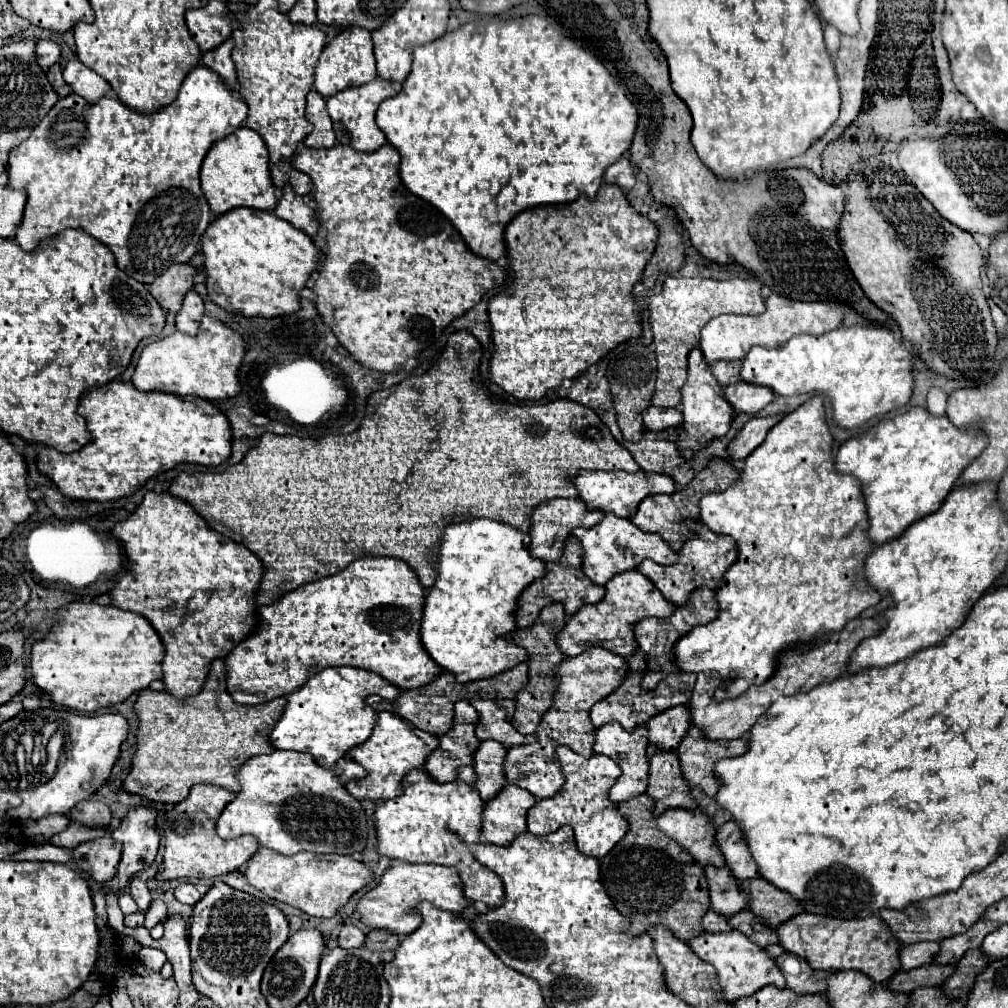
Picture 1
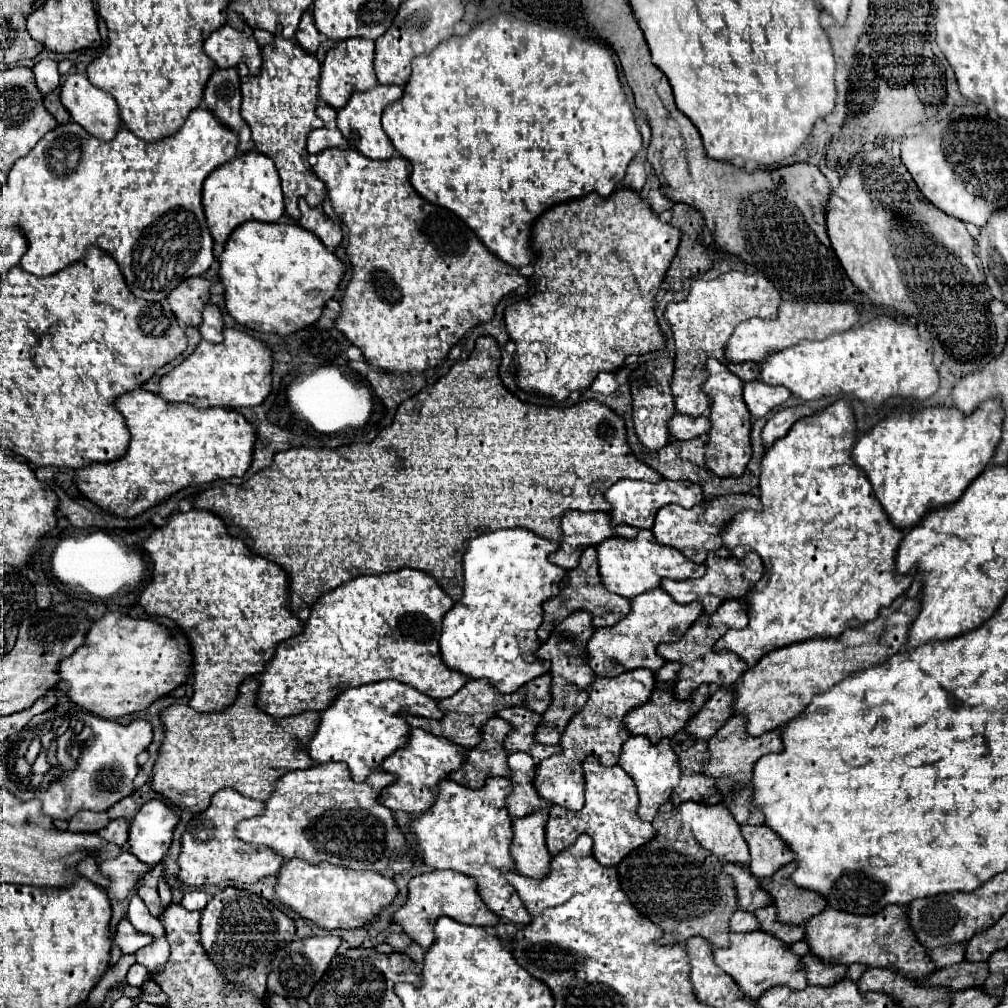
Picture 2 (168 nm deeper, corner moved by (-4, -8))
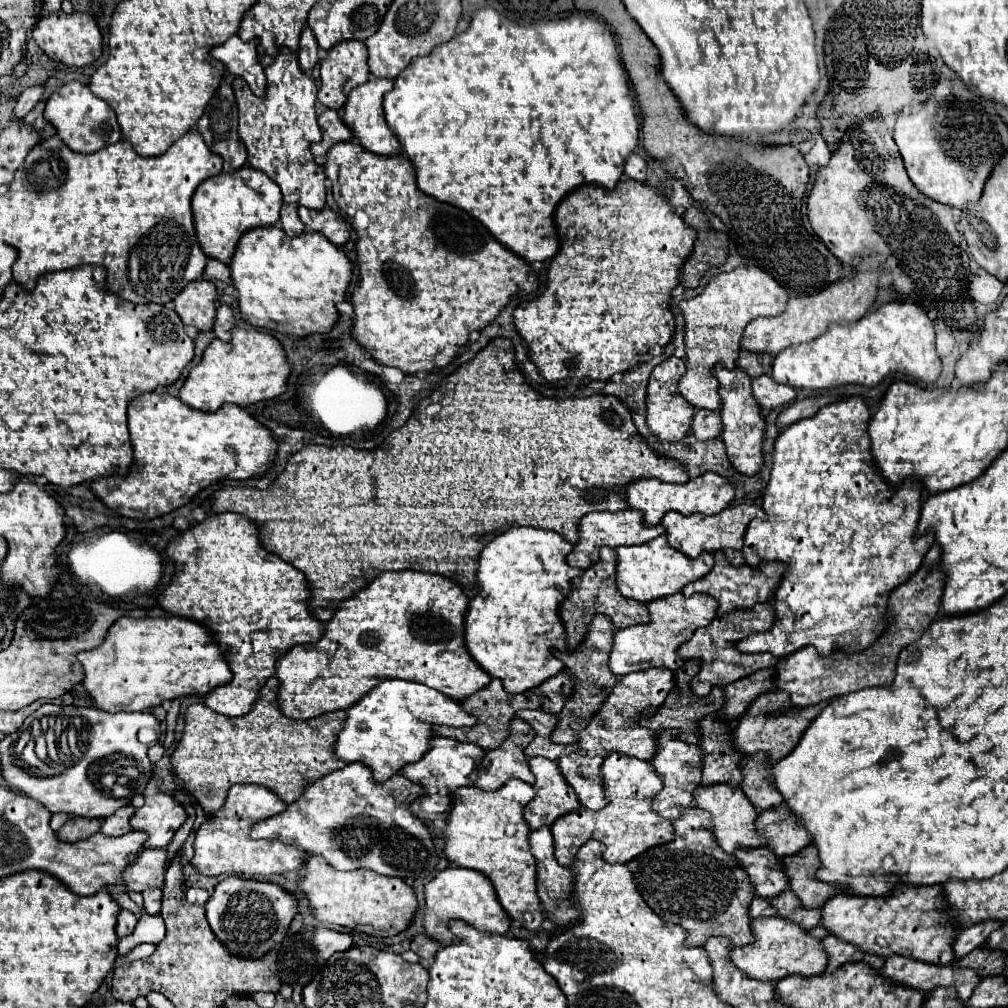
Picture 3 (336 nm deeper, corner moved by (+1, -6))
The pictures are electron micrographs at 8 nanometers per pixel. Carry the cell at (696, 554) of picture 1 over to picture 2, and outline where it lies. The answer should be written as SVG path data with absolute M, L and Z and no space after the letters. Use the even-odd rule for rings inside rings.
M750 551L746 557L736 559L736 557L716 557L714 553L708 555L706 559L706 573L700 579L686 579L686 581L662 581L662 589L676 601L676 603L692 603L698 601L702 605L702 615L712 615L716 607L726 601L726 599L738 599L746 593L748 585L754 585L764 573L760 557Z

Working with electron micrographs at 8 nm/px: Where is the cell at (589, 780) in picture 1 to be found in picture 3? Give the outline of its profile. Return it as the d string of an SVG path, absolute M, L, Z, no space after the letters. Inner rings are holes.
M611 753L603 761L601 773L609 805L601 811L579 809L567 813L551 827L555 841L555 857L565 867L573 867L573 855L577 855L579 847L585 845L589 839L597 839L607 847L607 863L627 863L629 859L645 853L649 847L673 841L675 837L671 821L661 819L651 807L653 795L657 795L661 787L661 777L653 771L653 765L649 761L641 761L631 755Z

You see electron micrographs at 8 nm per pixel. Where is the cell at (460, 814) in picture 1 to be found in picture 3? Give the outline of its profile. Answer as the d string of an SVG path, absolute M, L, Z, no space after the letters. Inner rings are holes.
M509 779L497 791L481 791L479 787L459 787L453 791L453 809L445 823L445 855L457 867L467 867L485 873L497 891L499 903L513 921L523 923L529 931L539 931L543 925L541 899L537 895L537 863L529 853L529 825L523 819L523 809L537 791L533 785Z

